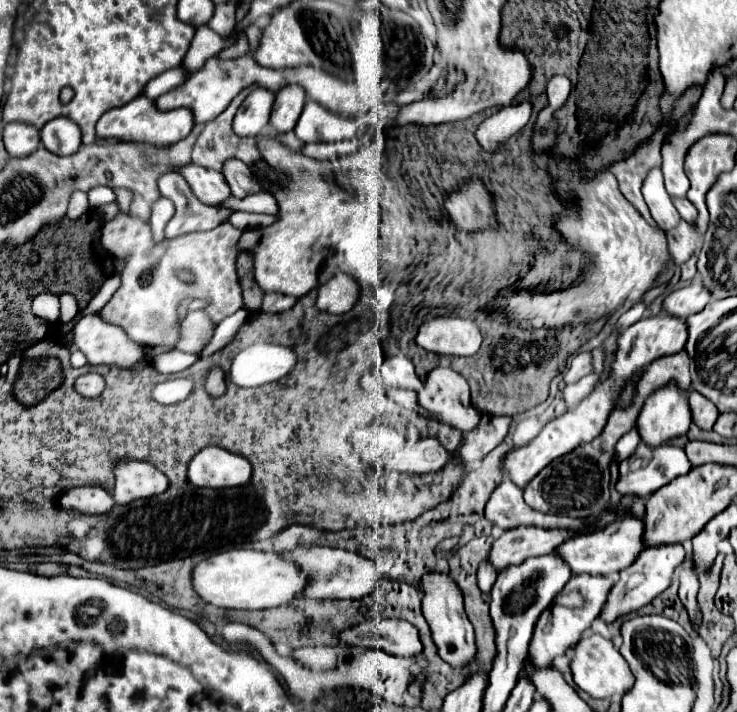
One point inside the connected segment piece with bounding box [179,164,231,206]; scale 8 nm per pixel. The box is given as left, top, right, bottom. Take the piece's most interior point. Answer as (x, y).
(208, 185)

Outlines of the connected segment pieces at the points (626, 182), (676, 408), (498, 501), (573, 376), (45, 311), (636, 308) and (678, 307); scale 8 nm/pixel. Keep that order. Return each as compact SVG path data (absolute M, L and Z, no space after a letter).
M667 118L663 122L663 126L651 136L651 140L643 142L635 154L631 154L629 158L621 160L621 162L615 162L609 166L609 170L617 176L619 180L619 188L623 192L623 196L641 212L641 216L655 226L651 214L649 214L649 208L643 200L643 194L641 194L641 186L643 186L643 180L647 176L647 172L653 168L653 166L659 166L661 164L661 142L663 142L663 136L667 134Z
M675 384L653 392L637 418L637 430L649 448L667 444L671 438L683 436L691 426L687 392L679 392Z
M505 478L489 496L485 506L485 518L503 530L517 526L537 526L537 528L579 528L583 520L571 520L565 516L543 514L533 510L523 500L523 490Z
M579 352L579 354L573 358L569 370L565 372L563 382L565 382L565 384L573 384L573 382L577 382L579 378L587 376L589 372L591 372L591 354L589 354L589 352Z
M41 293L33 300L33 314L49 322L58 322L60 315L60 301L58 296Z
M643 302L633 304L633 306L631 306L631 308L625 312L625 314L621 314L621 318L619 318L617 326L619 326L619 328L627 328L627 326L635 324L637 320L641 320L643 312L645 312L645 304L643 304Z
M693 282L689 286L685 286L685 288L679 288L679 290L673 290L671 294L667 294L663 298L663 306L661 308L663 308L663 312L685 320L687 316L703 310L709 300L711 300L711 296L703 288L703 284L701 282Z

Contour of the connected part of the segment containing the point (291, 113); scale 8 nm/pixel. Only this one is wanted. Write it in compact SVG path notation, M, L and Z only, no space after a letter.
M285 86L275 94L275 104L271 112L271 128L275 132L289 132L295 128L305 104L305 92L299 86Z

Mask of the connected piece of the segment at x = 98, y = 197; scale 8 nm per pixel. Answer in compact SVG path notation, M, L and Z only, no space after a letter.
M99 186L99 188L93 188L89 190L89 204L91 208L101 208L105 204L111 204L115 202L115 192L111 188L105 188L105 186Z

